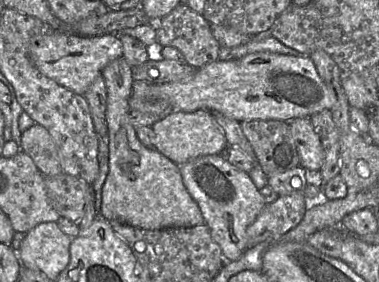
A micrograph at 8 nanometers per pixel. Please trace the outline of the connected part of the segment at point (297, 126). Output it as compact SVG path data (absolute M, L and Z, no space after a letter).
M310 118L292 119L289 126L300 157L300 165L304 169L319 172L324 163L325 153L320 136Z

